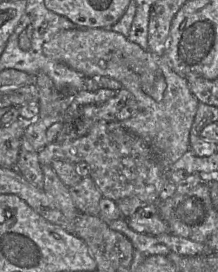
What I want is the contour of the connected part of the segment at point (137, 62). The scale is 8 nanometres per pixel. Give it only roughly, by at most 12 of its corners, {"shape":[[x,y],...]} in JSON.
{"shape":[[110,28],[61,31],[44,54],[119,81],[121,124],[168,169],[189,149],[199,101],[165,57]]}

